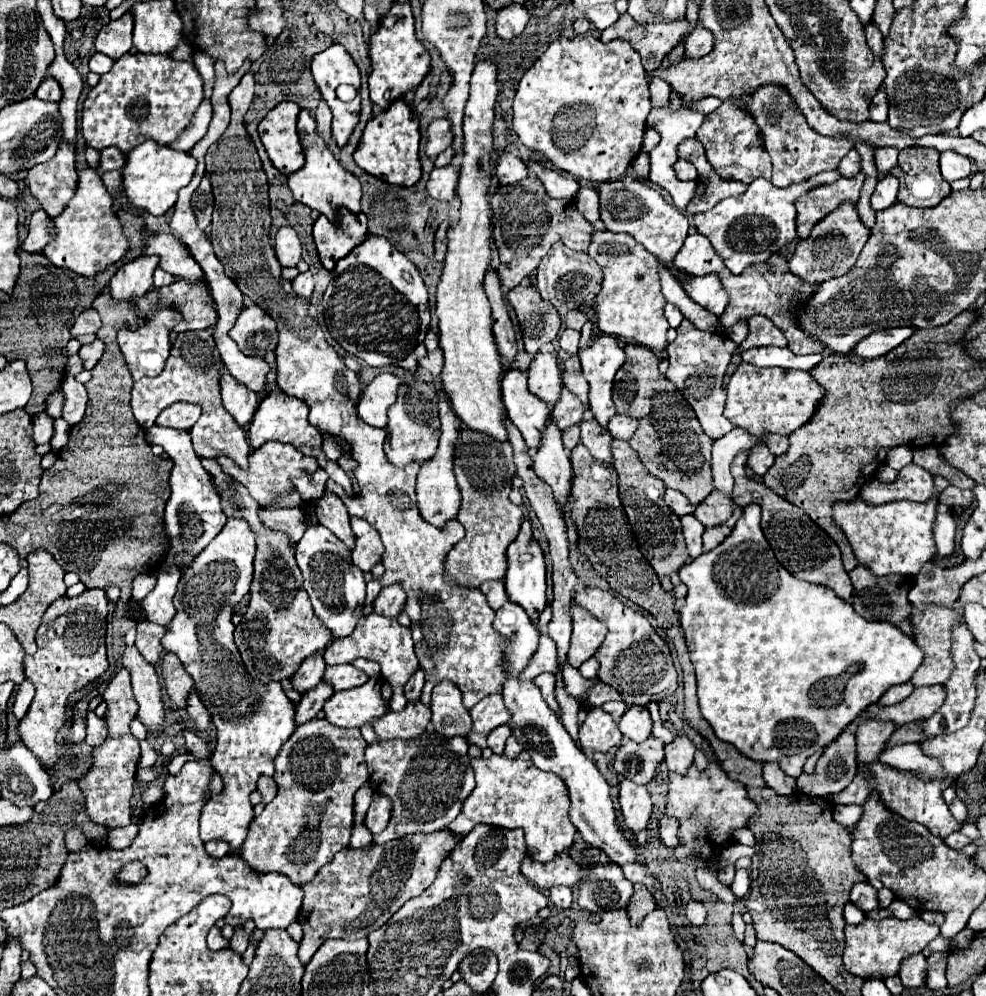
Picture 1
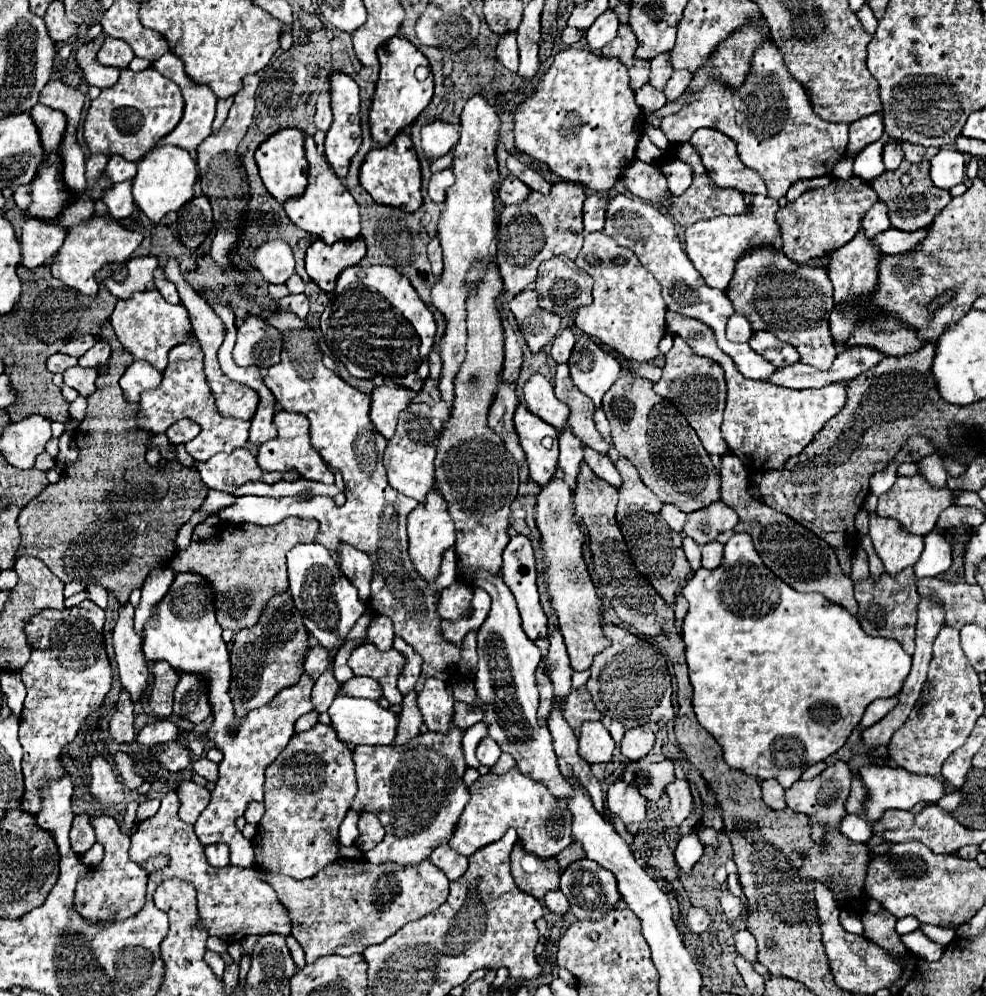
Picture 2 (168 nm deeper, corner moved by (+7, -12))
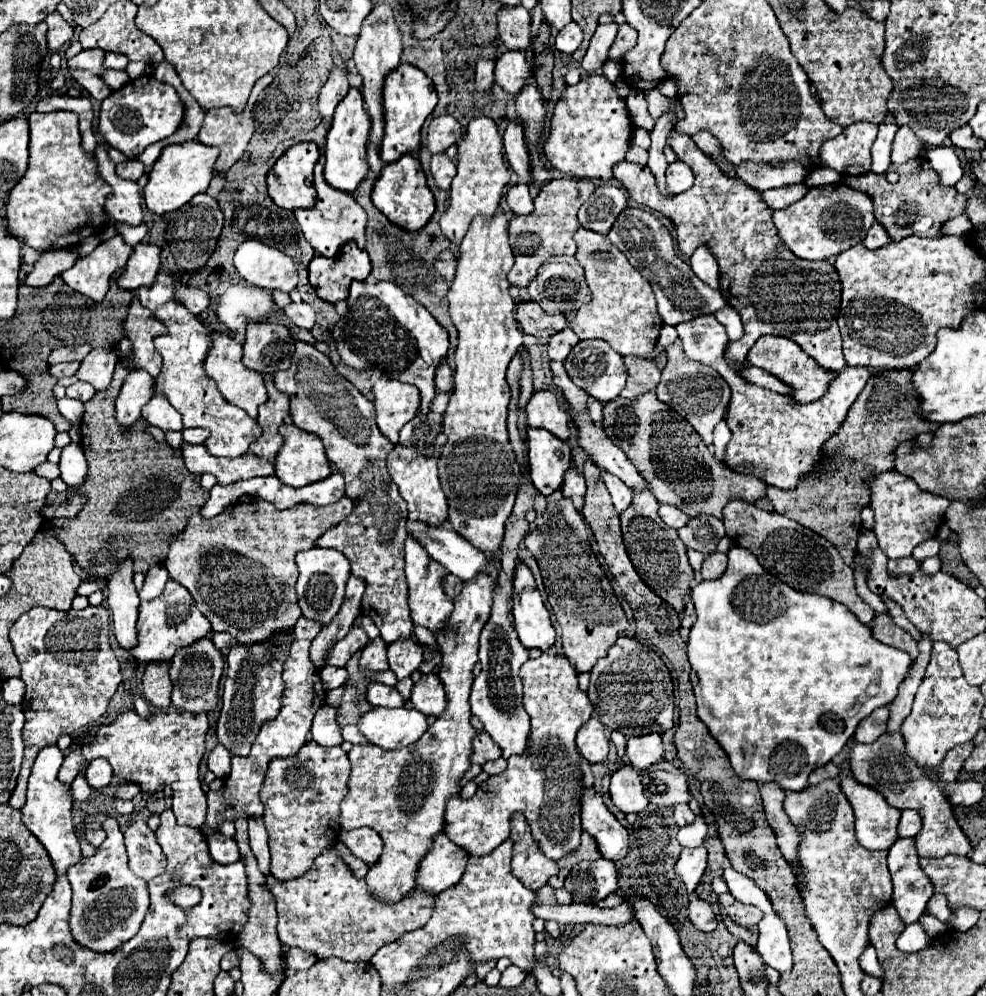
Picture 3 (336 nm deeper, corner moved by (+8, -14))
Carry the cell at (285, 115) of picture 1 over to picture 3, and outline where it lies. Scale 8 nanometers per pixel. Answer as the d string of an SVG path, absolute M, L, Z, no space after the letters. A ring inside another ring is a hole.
M296 143L292 149L288 149L272 167L268 173L268 193L272 201L288 211L296 209L312 209L316 203L316 189L312 183L312 171L320 157L316 143Z

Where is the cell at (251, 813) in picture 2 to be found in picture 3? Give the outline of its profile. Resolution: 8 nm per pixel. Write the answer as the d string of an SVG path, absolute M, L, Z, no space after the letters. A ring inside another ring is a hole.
M234 819L236 825L236 835L234 839L238 841L240 847L240 855L244 859L244 867L246 867L246 877L248 877L248 895L250 895L250 911L248 911L248 921L246 925L240 929L236 943L240 947L246 947L250 953L254 953L256 957L262 959L264 969L274 969L276 973L282 971L282 959L280 959L280 951L282 951L282 943L278 939L276 933L276 903L274 903L274 895L270 895L268 887L266 887L266 877L262 875L262 871L256 865L256 857L252 855L252 849L248 845L248 821L246 819Z

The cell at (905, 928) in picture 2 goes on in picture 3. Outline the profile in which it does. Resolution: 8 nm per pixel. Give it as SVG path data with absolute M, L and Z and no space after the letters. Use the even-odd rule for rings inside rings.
M898 839L894 843L894 847L890 847L890 851L888 851L888 869L892 875L892 883L894 883L894 907L898 909L900 917L906 925L916 923L922 917L922 913L926 911L926 903L934 893L932 881L924 875L918 859L920 857L916 853L914 839Z

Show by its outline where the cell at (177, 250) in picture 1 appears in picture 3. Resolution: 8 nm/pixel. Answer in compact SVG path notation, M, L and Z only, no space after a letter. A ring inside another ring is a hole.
M212 333L210 337L214 339L214 347L210 349L210 355L204 363L206 373L216 381L218 391L224 395L226 401L244 409L252 419L256 419L258 417L258 407L268 401L268 393L266 393L266 387L264 387L264 377L242 365L242 345L240 343L236 343L234 339L230 339L228 335L222 335L222 333Z

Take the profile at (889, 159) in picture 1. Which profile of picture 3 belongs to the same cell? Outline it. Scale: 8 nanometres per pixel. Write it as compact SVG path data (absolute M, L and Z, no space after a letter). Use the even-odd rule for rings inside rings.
M908 125L900 127L896 133L896 139L894 139L894 147L892 147L892 163L900 165L910 159L916 159L916 157L920 157L924 147L926 147L924 141L918 139Z

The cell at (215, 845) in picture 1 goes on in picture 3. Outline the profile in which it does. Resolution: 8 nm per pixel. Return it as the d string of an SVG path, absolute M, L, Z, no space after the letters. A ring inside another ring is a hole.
M214 833L208 837L208 847L210 847L210 855L216 863L222 863L222 865L228 865L228 863L234 863L240 859L240 853L238 853L238 845L232 837L226 837L222 833Z

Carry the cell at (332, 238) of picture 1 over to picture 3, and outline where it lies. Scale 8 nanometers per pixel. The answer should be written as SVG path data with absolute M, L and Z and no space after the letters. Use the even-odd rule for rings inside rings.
M354 243L348 251L336 255L334 259L314 257L310 263L310 285L318 293L320 299L328 303L338 303L348 299L348 289L352 281L364 281L370 271L368 253L358 249Z

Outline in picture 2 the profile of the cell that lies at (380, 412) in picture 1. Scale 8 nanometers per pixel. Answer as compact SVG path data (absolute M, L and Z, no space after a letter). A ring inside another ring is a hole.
M381 385L371 393L371 423L385 437L391 439L397 425L397 415L409 405L407 391L397 385Z

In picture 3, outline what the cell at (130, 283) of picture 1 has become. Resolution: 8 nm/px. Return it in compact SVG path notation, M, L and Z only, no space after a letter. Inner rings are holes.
M138 243L118 277L118 285L128 291L150 287L160 269L160 249L152 243Z

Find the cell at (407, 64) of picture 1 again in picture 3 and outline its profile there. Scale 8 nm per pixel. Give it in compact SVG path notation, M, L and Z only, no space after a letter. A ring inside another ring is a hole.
M402 63L398 71L390 73L384 87L384 141L380 149L380 157L384 163L394 163L406 153L414 153L420 149L420 131L426 121L426 117L434 111L438 103L434 85L430 83L428 75L422 75L416 67L410 67L408 63Z

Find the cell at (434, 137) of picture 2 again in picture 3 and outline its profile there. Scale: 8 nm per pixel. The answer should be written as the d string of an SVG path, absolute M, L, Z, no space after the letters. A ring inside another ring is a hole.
M452 115L434 117L428 127L428 149L430 153L442 153L462 137L462 127Z

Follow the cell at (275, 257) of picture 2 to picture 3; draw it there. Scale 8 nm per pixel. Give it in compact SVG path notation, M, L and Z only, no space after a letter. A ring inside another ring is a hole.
M244 241L234 255L234 265L250 285L268 291L280 289L290 293L298 283L294 261L262 241Z

